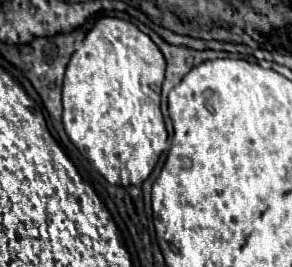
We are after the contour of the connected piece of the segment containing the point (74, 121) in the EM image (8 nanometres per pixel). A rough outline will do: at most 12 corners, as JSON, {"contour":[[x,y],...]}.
{"contour":[[98,19],[70,57],[62,123],[112,185],[142,185],[168,133],[166,61]]}

